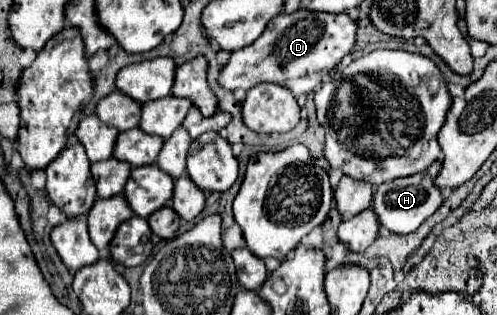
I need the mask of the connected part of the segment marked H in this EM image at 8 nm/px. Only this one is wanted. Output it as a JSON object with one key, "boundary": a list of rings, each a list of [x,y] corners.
{"boundary":[[[441,161],[433,163],[429,169],[405,177],[405,179],[393,179],[389,183],[383,183],[381,187],[377,187],[375,195],[373,195],[373,209],[379,217],[381,227],[393,231],[393,233],[413,233],[427,217],[431,217],[441,205],[443,205],[443,193],[441,189],[435,185],[435,177],[439,175],[441,169]]]}

